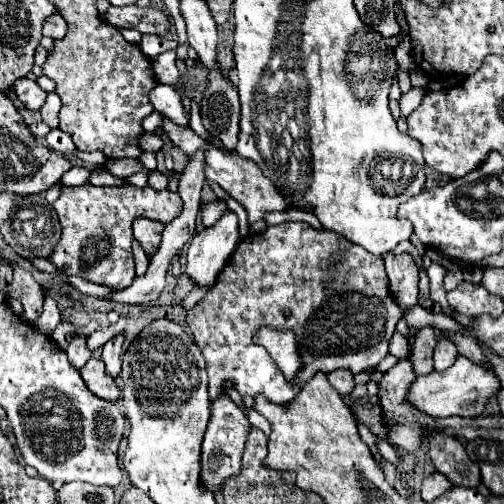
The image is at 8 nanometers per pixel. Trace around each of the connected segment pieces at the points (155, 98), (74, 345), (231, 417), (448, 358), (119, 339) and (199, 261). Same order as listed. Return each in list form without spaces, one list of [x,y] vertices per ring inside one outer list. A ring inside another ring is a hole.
[[[158,84],[152,92],[150,92],[150,102],[154,104],[154,108],[158,112],[162,112],[166,118],[170,118],[174,124],[188,128],[190,126],[190,114],[182,104],[180,94],[166,84]]]
[[[74,334],[74,336],[72,336],[72,342],[70,342],[68,348],[66,348],[66,354],[68,354],[70,364],[72,364],[76,370],[80,370],[80,368],[92,358],[92,352],[90,352],[88,346],[86,346],[86,336]]]
[[[222,392],[218,400],[212,400],[210,422],[208,422],[204,442],[202,442],[202,484],[206,488],[214,490],[226,478],[236,476],[240,472],[240,460],[242,460],[248,430],[250,430],[250,422],[246,420],[244,412],[232,402],[232,398],[226,392]]]
[[[444,332],[444,340],[436,344],[434,348],[434,370],[446,370],[454,364],[458,356],[458,350],[454,346],[454,342],[450,340],[450,336]]]
[[[116,334],[112,336],[106,344],[104,344],[104,352],[102,352],[102,360],[106,362],[106,370],[110,376],[118,376],[120,372],[120,356],[122,356],[122,344],[124,344],[124,334]]]
[[[226,210],[226,214],[222,214],[222,220],[200,230],[192,238],[186,256],[186,274],[192,276],[198,286],[214,284],[222,268],[230,262],[236,246],[238,216],[232,210]]]

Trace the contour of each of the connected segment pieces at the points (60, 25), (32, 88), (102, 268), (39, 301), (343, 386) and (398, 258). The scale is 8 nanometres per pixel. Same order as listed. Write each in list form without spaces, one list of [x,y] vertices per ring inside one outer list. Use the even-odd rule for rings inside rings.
[[[60,14],[48,16],[42,32],[44,32],[44,36],[50,36],[50,38],[62,38],[66,34],[66,20]]]
[[[32,78],[16,80],[14,82],[14,94],[28,110],[40,110],[40,106],[46,100],[46,90],[42,90],[36,84],[36,80],[32,80]]]
[[[76,186],[62,188],[60,198],[52,204],[60,224],[62,238],[54,252],[48,256],[64,274],[76,274],[96,284],[114,288],[126,288],[134,280],[134,256],[132,256],[132,222],[138,216],[146,216],[168,224],[182,210],[182,200],[170,190],[154,190],[150,186],[136,188],[124,186]]]
[[[14,270],[14,280],[8,284],[8,294],[16,294],[22,302],[23,315],[27,322],[33,324],[42,313],[44,292],[42,286],[24,270]]]
[[[334,370],[328,374],[328,380],[330,384],[342,394],[342,396],[348,396],[352,390],[354,390],[354,374],[346,372],[346,370]]]
[[[408,252],[386,254],[384,264],[392,296],[404,312],[410,312],[418,304],[418,266],[414,258]]]

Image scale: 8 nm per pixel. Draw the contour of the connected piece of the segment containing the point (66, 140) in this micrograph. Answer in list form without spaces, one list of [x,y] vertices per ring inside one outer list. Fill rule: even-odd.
[[[52,128],[50,130],[50,134],[46,136],[46,144],[48,144],[48,148],[52,148],[52,150],[64,154],[64,156],[72,156],[74,150],[76,150],[76,146],[70,140],[70,136],[64,134],[60,128]]]

